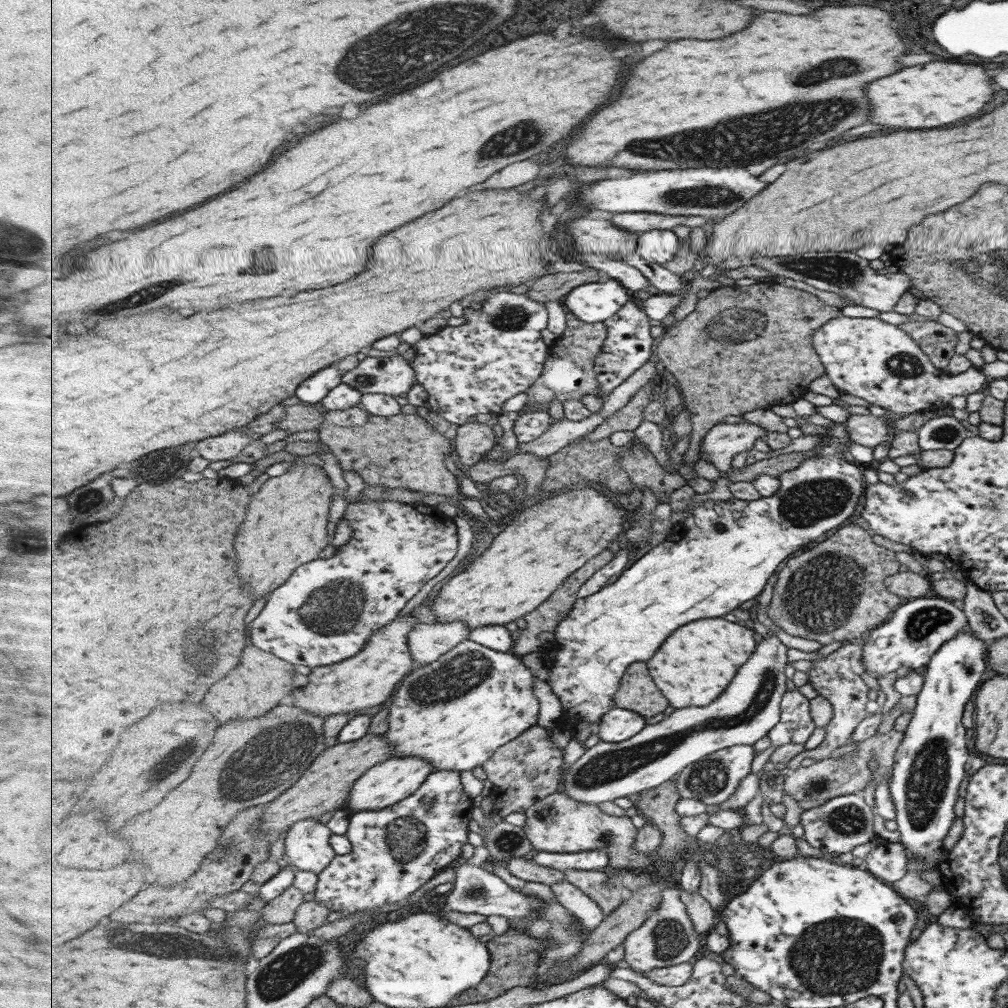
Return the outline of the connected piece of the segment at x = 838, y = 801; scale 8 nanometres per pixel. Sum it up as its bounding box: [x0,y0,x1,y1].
[801,793,875,859]

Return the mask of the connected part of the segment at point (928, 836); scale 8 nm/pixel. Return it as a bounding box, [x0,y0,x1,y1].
[888,626,987,872]

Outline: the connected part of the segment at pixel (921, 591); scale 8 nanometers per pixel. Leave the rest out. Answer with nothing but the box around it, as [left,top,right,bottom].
[883,571,930,601]

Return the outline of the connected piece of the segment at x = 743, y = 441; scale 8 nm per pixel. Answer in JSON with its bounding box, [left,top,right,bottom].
[700,419,769,479]

